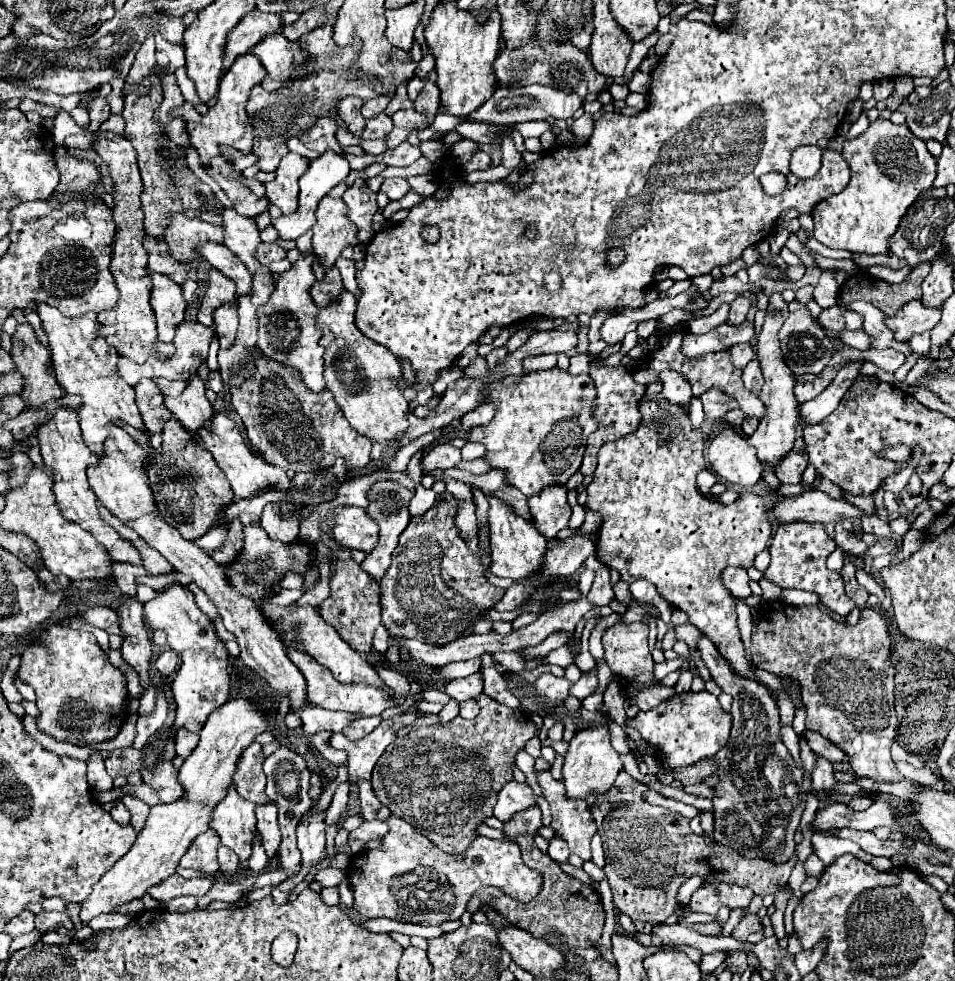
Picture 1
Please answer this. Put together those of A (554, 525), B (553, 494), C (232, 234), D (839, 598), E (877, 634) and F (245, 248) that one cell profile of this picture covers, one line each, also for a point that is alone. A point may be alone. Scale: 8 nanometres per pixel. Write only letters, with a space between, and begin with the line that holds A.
A B
C F
D
E

